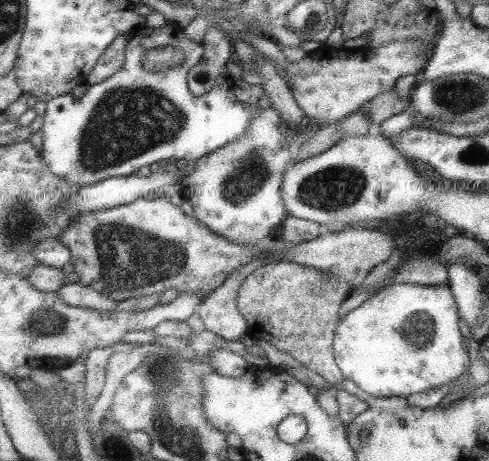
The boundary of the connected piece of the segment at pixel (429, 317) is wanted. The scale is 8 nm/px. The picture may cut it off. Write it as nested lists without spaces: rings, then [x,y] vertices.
[[[405,283],[391,284],[391,286],[381,287],[377,292],[361,302],[357,308],[351,309],[351,311],[345,313],[341,319],[338,319],[331,343],[333,358],[337,368],[339,368],[343,376],[343,379],[350,380],[355,386],[359,387],[359,390],[369,394],[369,396],[383,398],[399,397],[405,399],[411,393],[425,391],[425,389],[429,388],[441,387],[445,385],[445,383],[453,381],[455,377],[459,376],[459,373],[463,373],[463,371],[469,369],[469,356],[467,356],[465,346],[467,336],[459,320],[457,308],[448,285],[420,285]]]

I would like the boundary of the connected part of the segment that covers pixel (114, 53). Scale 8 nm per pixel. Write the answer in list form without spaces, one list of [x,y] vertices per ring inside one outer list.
[[[117,35],[113,42],[105,47],[105,50],[97,57],[95,65],[89,71],[86,80],[84,81],[87,86],[97,84],[105,77],[115,73],[121,65],[123,65],[124,46],[127,40],[125,35]]]

